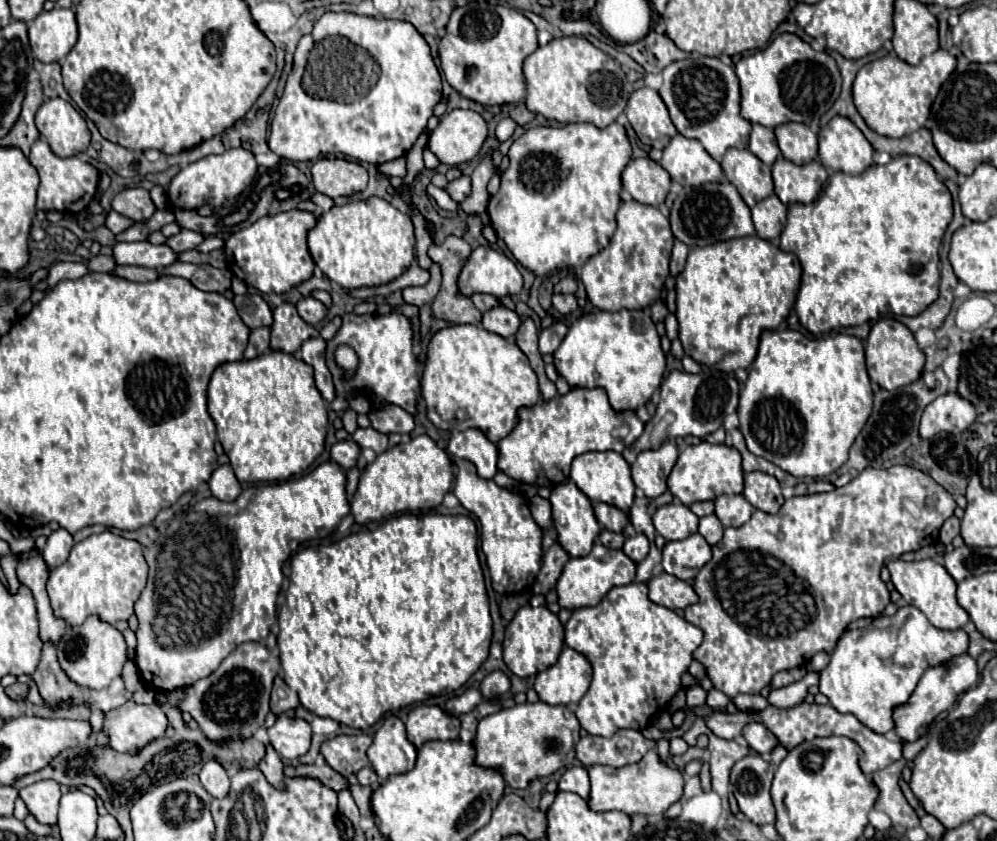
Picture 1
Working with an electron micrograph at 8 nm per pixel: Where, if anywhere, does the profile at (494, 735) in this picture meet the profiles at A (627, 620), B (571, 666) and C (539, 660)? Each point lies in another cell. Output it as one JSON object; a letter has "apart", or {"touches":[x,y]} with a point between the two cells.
{"A":{"touches":[576,717]},"B":{"touches":[554,704]},"C":"apart"}

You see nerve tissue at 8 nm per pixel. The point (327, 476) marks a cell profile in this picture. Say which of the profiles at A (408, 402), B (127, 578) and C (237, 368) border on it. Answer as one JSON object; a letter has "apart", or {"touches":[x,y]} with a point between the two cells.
{"A":"apart","B":{"touches":[146,581]},"C":{"touches":[278,481]}}

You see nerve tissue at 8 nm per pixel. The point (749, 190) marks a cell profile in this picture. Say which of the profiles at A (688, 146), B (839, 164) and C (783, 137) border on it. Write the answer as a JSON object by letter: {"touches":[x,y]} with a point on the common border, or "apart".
{"A":{"touches":[722,170]},"B":"apart","C":"apart"}

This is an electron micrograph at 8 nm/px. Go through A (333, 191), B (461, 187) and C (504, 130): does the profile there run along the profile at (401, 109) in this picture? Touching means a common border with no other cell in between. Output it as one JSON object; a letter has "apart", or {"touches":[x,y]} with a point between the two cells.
{"A":{"touches":[328,156]},"B":"apart","C":"apart"}

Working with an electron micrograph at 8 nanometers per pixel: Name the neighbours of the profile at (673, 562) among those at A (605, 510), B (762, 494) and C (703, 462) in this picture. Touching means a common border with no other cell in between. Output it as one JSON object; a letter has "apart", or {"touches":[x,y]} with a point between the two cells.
{"A":"apart","B":"apart","C":"apart"}

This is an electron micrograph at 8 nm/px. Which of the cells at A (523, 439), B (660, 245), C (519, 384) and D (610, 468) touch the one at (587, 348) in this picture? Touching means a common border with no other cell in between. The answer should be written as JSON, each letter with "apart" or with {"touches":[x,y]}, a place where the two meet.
{"A":{"touches":[607,397]},"B":{"touches":[620,309]},"C":"apart","D":"apart"}

